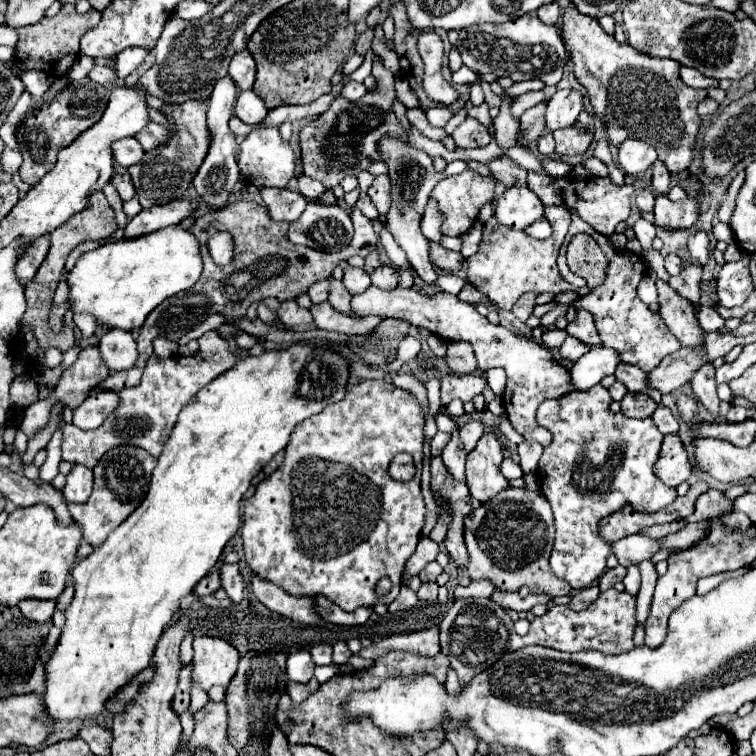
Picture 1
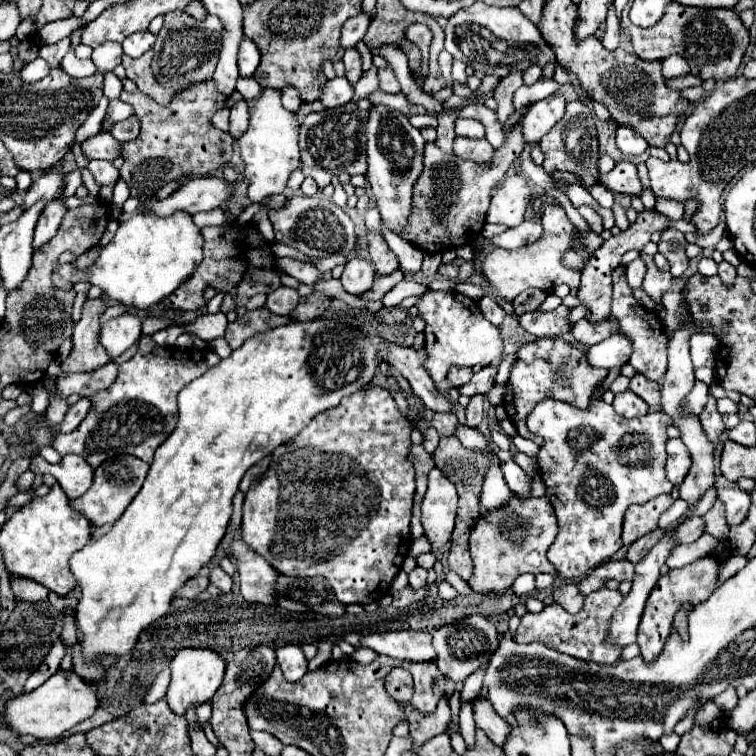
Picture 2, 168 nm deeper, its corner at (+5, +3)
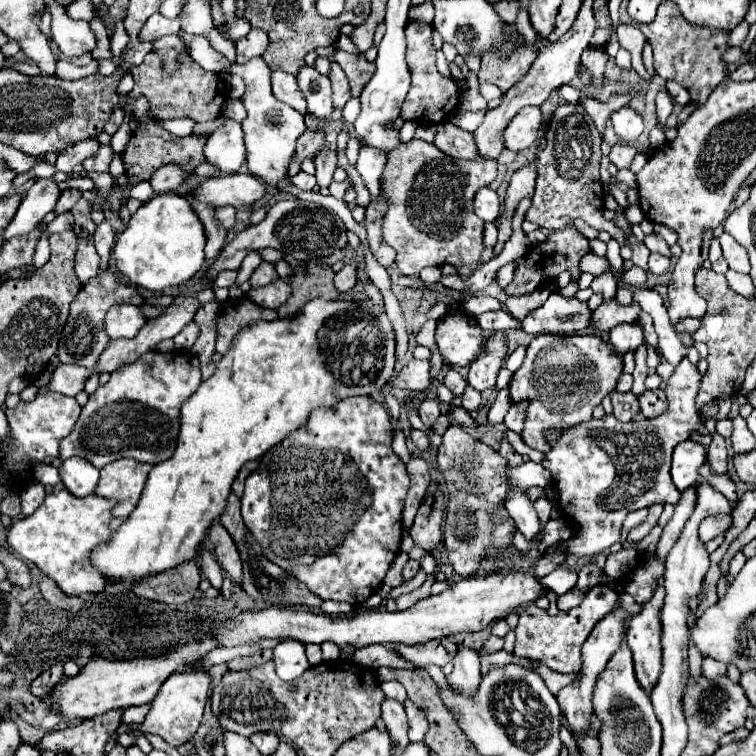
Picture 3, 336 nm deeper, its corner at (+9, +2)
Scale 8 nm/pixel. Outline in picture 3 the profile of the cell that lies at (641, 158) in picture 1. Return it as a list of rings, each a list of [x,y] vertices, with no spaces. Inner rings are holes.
[[[623,106],[621,110],[613,112],[613,114],[611,114],[611,122],[613,122],[613,128],[615,128],[619,140],[621,140],[621,142],[627,142],[627,144],[637,142],[637,138],[639,138],[641,132],[643,132],[641,114],[635,112],[635,110],[629,108],[629,106]]]

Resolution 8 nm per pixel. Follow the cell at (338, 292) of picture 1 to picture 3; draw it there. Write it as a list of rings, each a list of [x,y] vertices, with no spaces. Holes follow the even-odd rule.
[[[451,406],[451,408],[449,408],[449,416],[451,416],[457,424],[475,426],[475,420],[469,416],[469,412],[467,412],[463,406]]]

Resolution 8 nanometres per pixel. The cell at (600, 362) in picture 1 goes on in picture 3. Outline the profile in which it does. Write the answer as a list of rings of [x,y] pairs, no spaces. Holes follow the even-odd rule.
[[[639,322],[615,326],[609,334],[609,344],[613,346],[615,354],[619,354],[619,356],[635,350],[637,346],[641,346],[641,342],[643,342],[643,330],[641,330]]]

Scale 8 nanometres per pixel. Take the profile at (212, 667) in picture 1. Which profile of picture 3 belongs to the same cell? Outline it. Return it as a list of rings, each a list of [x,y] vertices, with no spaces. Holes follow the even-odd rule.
[[[197,666],[185,672],[171,674],[171,678],[163,682],[163,686],[159,688],[159,694],[151,702],[151,710],[143,722],[143,730],[159,734],[171,746],[181,746],[183,742],[191,740],[201,724],[209,690],[211,690],[211,676]]]

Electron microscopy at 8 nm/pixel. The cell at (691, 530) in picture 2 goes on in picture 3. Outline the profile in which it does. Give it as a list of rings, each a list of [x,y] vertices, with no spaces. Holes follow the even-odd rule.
[[[727,514],[705,518],[701,522],[701,526],[699,526],[699,540],[701,542],[709,542],[717,534],[723,534],[729,528],[729,524],[731,524],[731,516],[727,516]]]

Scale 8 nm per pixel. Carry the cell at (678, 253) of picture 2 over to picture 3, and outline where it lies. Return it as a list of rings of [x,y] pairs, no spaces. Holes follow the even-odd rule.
[[[651,234],[651,236],[647,236],[647,238],[645,238],[645,246],[647,246],[651,252],[659,252],[659,254],[671,258],[671,250],[669,250],[667,242],[665,242],[659,234]]]

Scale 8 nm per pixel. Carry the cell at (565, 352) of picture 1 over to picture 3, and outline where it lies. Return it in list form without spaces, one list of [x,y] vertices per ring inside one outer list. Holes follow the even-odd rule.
[[[615,300],[611,302],[603,302],[591,316],[591,326],[599,332],[599,336],[611,332],[617,324],[623,322],[635,322],[641,314],[639,304],[631,304],[631,306],[621,306]]]

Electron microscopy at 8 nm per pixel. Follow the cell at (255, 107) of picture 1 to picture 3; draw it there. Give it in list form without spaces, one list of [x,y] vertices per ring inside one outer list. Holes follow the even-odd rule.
[[[227,120],[221,128],[217,128],[205,144],[207,162],[215,164],[221,172],[235,174],[245,162],[245,144],[241,124],[235,120]]]

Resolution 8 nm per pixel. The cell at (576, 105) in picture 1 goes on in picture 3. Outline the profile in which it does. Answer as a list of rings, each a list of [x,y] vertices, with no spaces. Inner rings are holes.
[[[527,106],[523,108],[507,126],[505,130],[505,146],[513,152],[525,150],[535,144],[539,138],[539,128],[543,126],[543,112],[541,108]]]

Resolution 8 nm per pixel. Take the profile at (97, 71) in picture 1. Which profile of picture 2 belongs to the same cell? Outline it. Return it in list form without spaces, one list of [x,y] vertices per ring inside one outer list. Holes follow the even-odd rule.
[[[71,47],[69,53],[63,57],[61,67],[63,67],[71,77],[75,77],[75,79],[79,79],[79,77],[91,77],[91,75],[97,73],[97,67],[93,65],[91,59],[77,59],[77,57],[75,57],[75,47]]]

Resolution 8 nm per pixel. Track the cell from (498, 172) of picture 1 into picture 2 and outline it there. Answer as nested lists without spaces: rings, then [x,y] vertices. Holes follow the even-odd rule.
[[[455,137],[453,153],[461,159],[471,159],[475,163],[487,163],[493,155],[493,147],[487,139],[469,139],[469,137]]]

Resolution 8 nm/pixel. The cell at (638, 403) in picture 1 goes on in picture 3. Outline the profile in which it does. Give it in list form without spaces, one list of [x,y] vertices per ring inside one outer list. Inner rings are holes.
[[[611,392],[611,402],[613,402],[613,414],[617,420],[621,422],[629,422],[633,420],[641,410],[639,410],[639,400],[633,392],[627,394],[619,394],[619,392]]]

